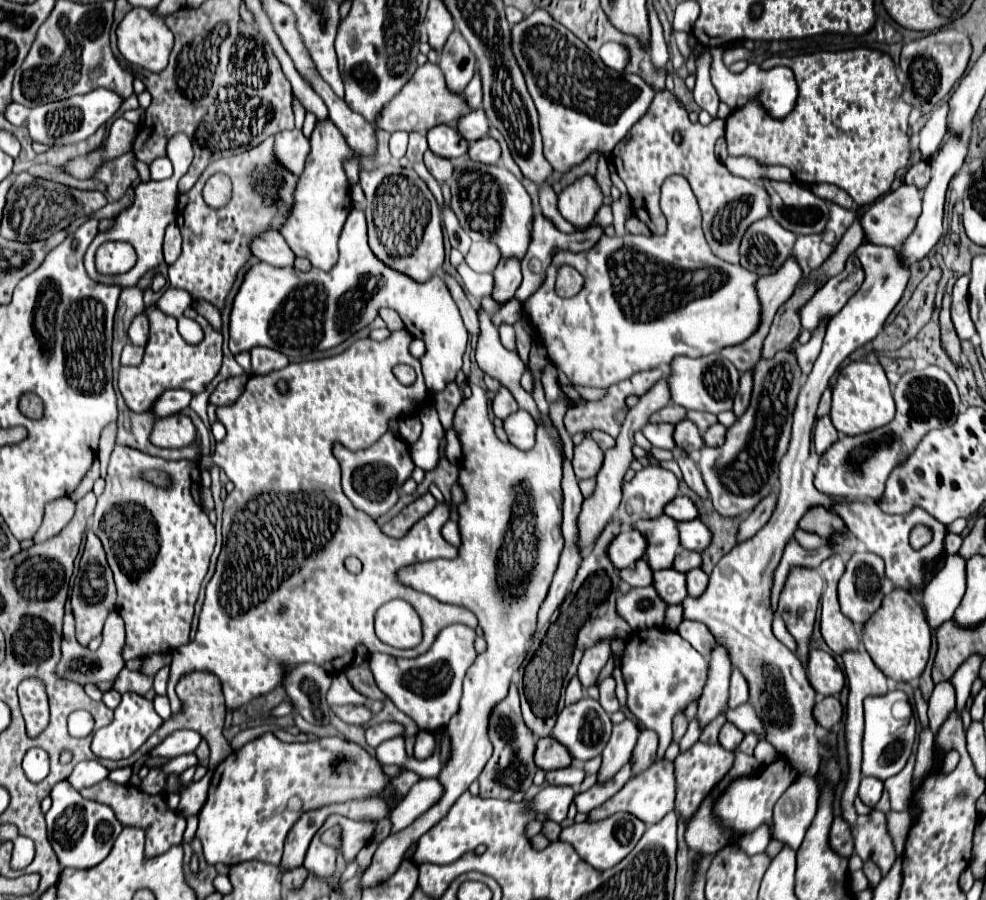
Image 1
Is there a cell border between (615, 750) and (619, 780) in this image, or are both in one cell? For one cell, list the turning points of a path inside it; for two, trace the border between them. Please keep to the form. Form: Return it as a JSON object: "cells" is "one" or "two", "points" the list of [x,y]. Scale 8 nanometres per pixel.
{"cells":"two","points":[[598,783],[605,783],[609,779],[612,779],[612,776],[615,776],[630,760]]}

